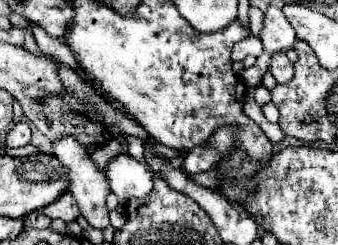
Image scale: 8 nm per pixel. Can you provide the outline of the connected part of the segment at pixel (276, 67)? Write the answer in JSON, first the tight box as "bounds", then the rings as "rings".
{"bounds":[271,52,293,84],"rings":[[[283,52],[271,58],[271,74],[277,84],[289,84],[293,80],[293,64],[287,60]]]}

